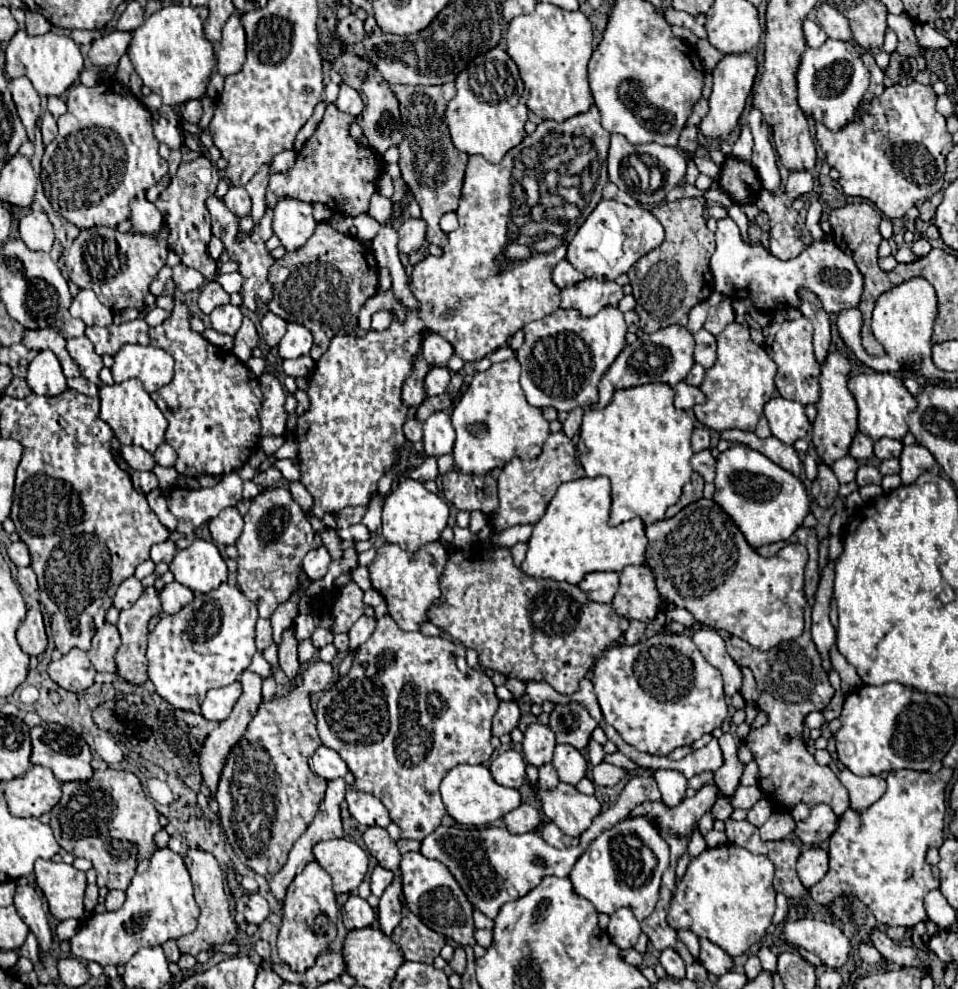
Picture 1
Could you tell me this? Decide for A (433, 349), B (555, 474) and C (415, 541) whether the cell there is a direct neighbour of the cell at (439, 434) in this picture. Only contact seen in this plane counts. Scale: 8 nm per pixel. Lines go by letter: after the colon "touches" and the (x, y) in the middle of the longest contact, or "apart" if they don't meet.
A: apart
B: apart
C: apart

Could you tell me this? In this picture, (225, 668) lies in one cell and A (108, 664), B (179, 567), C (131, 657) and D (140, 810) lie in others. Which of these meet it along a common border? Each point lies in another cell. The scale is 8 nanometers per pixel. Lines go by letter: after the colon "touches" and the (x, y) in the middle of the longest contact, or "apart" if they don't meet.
A: apart
B: touches (212, 589)
C: touches (146, 655)
D: apart

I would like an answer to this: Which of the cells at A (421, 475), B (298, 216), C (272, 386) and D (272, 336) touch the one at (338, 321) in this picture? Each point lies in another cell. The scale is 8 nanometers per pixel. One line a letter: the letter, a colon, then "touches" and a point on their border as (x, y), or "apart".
A: apart
B: touches (307, 240)
C: apart
D: touches (276, 315)

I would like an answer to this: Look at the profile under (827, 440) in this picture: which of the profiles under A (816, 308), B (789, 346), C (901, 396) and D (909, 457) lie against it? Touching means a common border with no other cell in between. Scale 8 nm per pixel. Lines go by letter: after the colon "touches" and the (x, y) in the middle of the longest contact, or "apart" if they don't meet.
A: touches (826, 357)
B: touches (819, 385)
C: touches (854, 400)
D: apart

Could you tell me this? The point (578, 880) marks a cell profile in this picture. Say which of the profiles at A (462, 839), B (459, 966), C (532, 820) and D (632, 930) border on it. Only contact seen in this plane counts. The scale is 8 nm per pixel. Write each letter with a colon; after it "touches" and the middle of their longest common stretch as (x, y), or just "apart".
A: touches (575, 863)
B: apart
C: apart
D: touches (629, 909)

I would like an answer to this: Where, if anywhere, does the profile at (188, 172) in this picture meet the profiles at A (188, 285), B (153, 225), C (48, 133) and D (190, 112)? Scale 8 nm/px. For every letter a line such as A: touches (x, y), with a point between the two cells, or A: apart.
A: touches (195, 269)
B: touches (161, 213)
C: apart
D: apart

